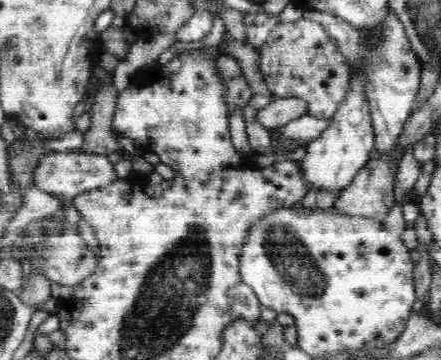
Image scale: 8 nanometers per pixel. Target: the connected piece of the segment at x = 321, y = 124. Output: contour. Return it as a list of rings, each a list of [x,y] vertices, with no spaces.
[[[307,114],[286,125],[268,130],[270,135],[273,131],[279,132],[279,145],[285,139],[292,139],[293,141],[302,141],[302,145],[305,146],[310,141],[317,139],[323,131],[328,129],[329,121],[331,119],[320,119],[319,117]]]

